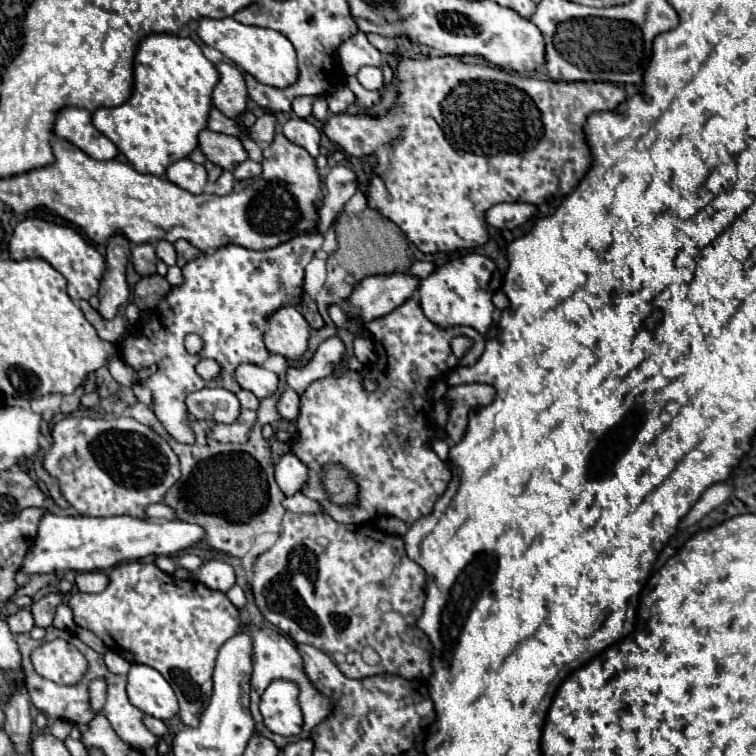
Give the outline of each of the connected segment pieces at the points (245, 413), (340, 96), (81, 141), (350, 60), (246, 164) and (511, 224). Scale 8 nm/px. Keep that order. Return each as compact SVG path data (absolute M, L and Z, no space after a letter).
M242 409L240 417L234 423L230 423L230 425L214 423L210 427L210 437L220 443L244 443L244 441L248 441L254 421L256 421L256 411Z
M340 85L340 87L336 87L336 91L334 93L330 93L328 97L326 97L326 101L328 101L328 107L330 107L330 111L332 113L340 113L340 111L346 111L348 109L348 105L352 105L354 103L354 93L346 87L346 85Z
M64 107L54 123L54 133L76 147L80 147L84 153L88 153L92 159L108 161L118 155L116 145L102 135L90 119L90 111L80 107Z
M356 33L338 49L338 59L346 76L355 76L363 65L382 65L380 51L368 41L364 33Z
M246 159L242 161L236 169L234 169L234 177L236 179L250 179L250 177L256 177L262 173L262 165L252 161L252 159Z
M498 203L486 211L486 223L496 229L514 229L526 223L536 213L528 203Z

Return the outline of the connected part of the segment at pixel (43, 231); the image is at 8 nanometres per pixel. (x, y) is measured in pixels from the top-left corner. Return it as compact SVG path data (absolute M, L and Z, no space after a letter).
M28 217L20 221L12 233L12 239L8 243L8 253L14 261L22 261L28 257L40 257L46 259L56 271L60 271L68 281L68 295L72 301L90 299L98 293L102 275L104 275L104 257L98 253L98 249L72 225L46 221L40 217Z

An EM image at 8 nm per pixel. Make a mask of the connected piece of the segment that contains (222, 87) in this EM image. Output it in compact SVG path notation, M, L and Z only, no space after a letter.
M222 61L218 65L218 73L220 73L220 81L214 87L212 93L212 103L216 109L220 109L226 117L230 119L238 119L244 109L246 109L246 101L248 101L248 93L246 93L246 83L244 83L244 75L242 71L230 63L230 61Z

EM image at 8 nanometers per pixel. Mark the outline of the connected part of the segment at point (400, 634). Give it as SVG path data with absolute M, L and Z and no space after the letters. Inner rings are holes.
M286 511L278 541L256 559L252 571L252 593L260 613L282 633L290 635L294 643L306 643L322 649L328 657L334 657L338 651L344 653L346 663L338 663L338 669L346 677L364 679L392 673L404 679L426 679L432 673L432 645L416 627L416 619L422 615L422 605L426 599L426 573L406 555L402 541L392 541L386 547L386 543L378 543L367 537L363 530L338 525L322 511L310 515ZM364 647L372 647L380 655L378 665L370 667L362 661Z

